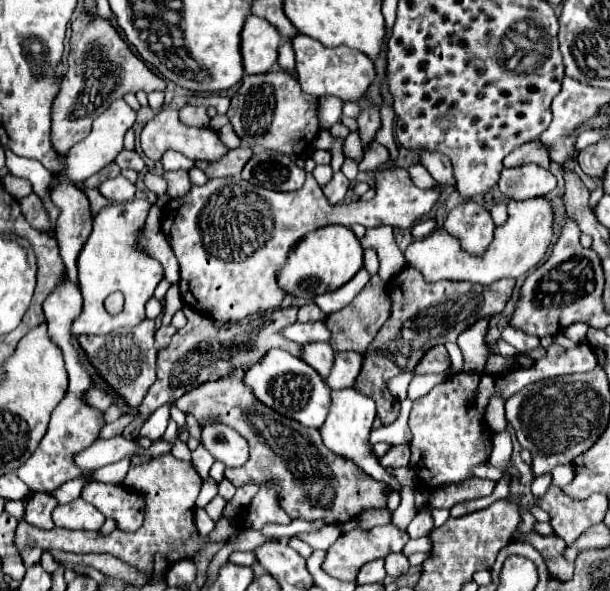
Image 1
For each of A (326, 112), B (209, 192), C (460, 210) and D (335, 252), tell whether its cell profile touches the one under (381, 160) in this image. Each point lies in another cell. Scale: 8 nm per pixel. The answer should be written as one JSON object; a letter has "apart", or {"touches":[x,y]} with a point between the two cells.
{"A":"apart","B":{"touches":[383,168]},"C":"apart","D":"apart"}

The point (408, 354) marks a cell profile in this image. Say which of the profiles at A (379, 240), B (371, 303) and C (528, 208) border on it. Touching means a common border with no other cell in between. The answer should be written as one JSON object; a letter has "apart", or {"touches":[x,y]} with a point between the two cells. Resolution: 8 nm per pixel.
{"A":{"touches":[397,273]},"B":{"touches":[385,321]},"C":{"touches":[456,280]}}

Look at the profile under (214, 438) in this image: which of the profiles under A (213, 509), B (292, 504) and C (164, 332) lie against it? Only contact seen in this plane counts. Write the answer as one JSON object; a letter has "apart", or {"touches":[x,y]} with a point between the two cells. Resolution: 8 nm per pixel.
{"A":"apart","B":{"touches":[244,439]},"C":"apart"}

